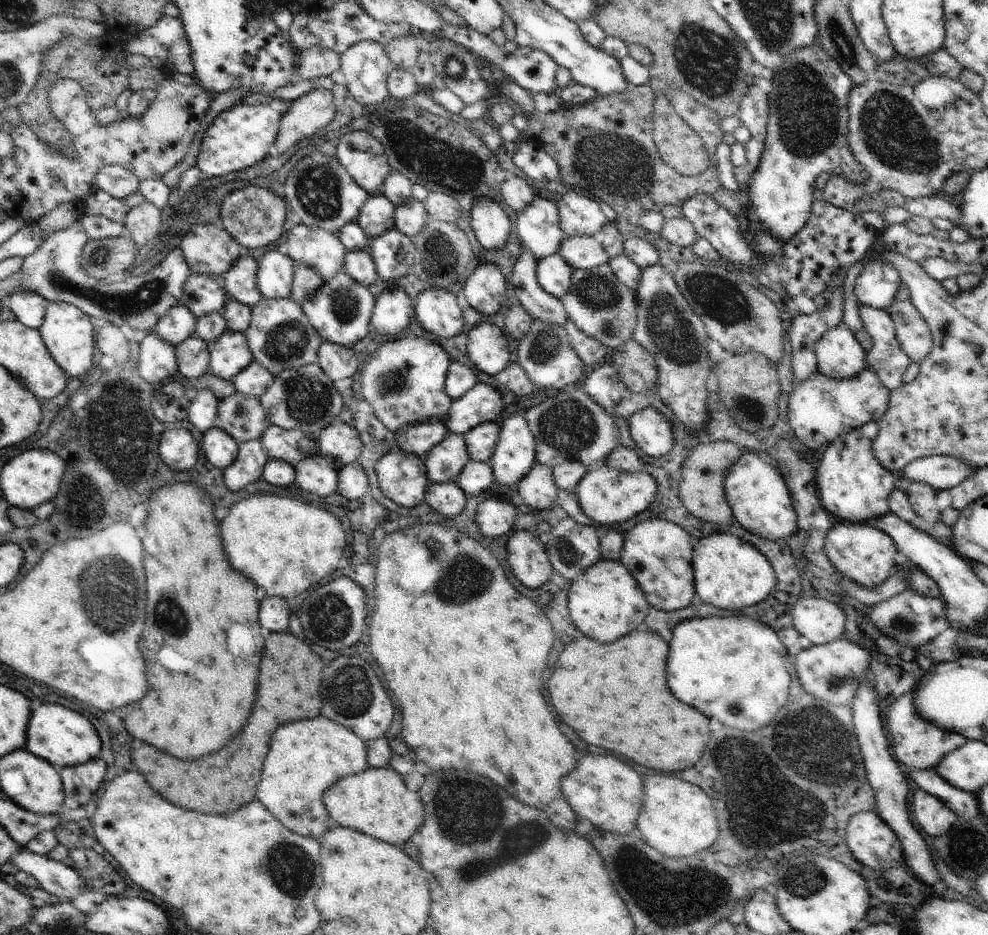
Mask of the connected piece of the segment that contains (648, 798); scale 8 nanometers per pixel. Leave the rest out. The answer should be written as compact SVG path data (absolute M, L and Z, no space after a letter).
M644 776L644 804L642 812L636 820L636 836L644 838L656 851L666 856L692 856L710 848L718 838L718 822L716 822L716 808L702 788L691 782L678 780L674 776Z

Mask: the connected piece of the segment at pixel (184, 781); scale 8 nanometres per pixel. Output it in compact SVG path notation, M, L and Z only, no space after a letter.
M288 632L272 634L266 640L258 678L258 700L250 716L252 720L248 720L246 728L220 752L196 762L182 762L156 752L156 748L150 748L148 744L133 750L135 770L144 776L150 788L180 808L198 810L204 814L234 814L236 810L250 804L255 799L255 790L268 754L266 742L270 742L274 730L278 726L312 719L321 714L322 701L318 686L326 663L312 650L311 643L306 641Z

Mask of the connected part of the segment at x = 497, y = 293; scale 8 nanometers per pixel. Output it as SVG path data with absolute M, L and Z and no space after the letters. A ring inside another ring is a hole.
M486 263L472 272L461 292L470 307L488 316L502 308L510 291L502 270Z

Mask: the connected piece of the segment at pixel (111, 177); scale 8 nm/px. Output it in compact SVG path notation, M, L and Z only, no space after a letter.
M106 166L95 176L95 185L114 198L124 199L139 188L139 178L122 166Z

